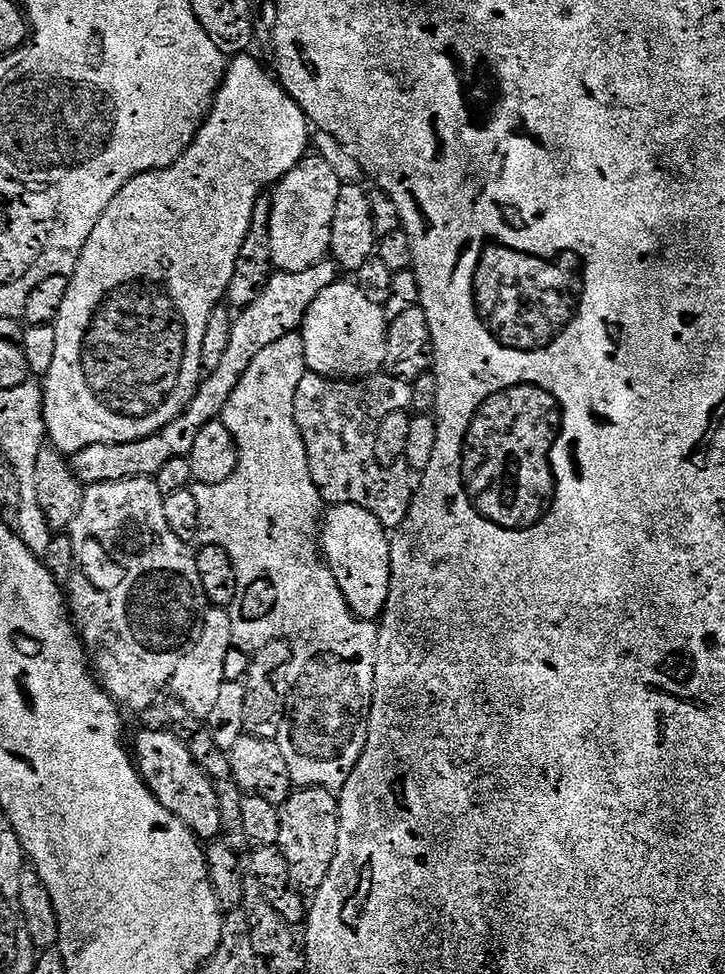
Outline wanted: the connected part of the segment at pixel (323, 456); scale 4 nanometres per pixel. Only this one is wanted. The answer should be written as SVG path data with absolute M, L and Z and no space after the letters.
M306 374L302 378L302 382L298 382L296 393L294 394L294 422L300 431L302 442L306 446L306 458L310 466L310 478L314 482L314 486L318 490L321 501L325 505L335 506L338 504L349 504L350 506L358 506L362 510L372 512L374 518L388 522L392 519L393 525L398 525L404 521L408 513L410 503L410 488L408 492L408 476L410 469L407 464L401 462L391 468L384 468L377 463L374 458L374 434L378 434L378 426L382 426L382 418L386 418L389 414L402 412L411 409L412 406L412 385L407 380L399 380L387 374L377 374L374 376L365 376L362 380L329 380L326 376L317 376L315 374Z

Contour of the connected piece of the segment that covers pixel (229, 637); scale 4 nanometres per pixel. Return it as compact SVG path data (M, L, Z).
M212 606L207 610L209 612L205 616L203 613L202 623L194 639L185 647L181 655L178 670L174 670L170 685L170 692L176 695L175 699L179 704L200 722L207 721L211 717L214 706L218 706L220 691L226 683L222 674L222 665L226 662L226 654L234 647L234 637L230 630L227 611L220 606Z

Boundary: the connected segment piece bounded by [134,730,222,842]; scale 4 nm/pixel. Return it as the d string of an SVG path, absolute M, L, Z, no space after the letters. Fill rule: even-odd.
M175 731L140 732L136 736L134 765L152 797L170 814L174 814L192 831L192 835L204 842L217 839L222 813L216 798L216 788L208 775L196 764L187 743Z

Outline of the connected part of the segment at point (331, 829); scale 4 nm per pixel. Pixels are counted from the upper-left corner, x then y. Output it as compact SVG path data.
M296 788L288 801L279 805L279 809L276 847L286 858L288 879L297 889L314 894L322 882L326 882L326 874L330 874L330 862L334 862L334 854L338 850L340 802L337 793L331 788Z

